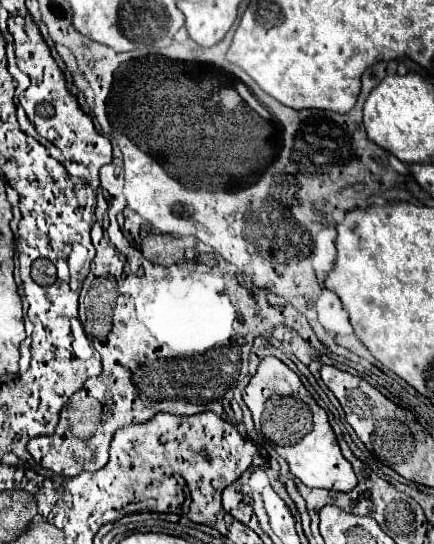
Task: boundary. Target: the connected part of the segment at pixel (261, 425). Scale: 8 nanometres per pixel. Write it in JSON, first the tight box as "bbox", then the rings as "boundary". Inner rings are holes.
{"bbox":[243,357,357,493],"boundary":[[[265,357],[245,387],[243,401],[253,415],[255,429],[275,443],[275,451],[289,463],[291,473],[307,487],[345,493],[357,485],[351,463],[341,455],[335,433],[327,421],[327,413],[317,405],[297,373],[293,373],[283,361],[277,357]]]}

